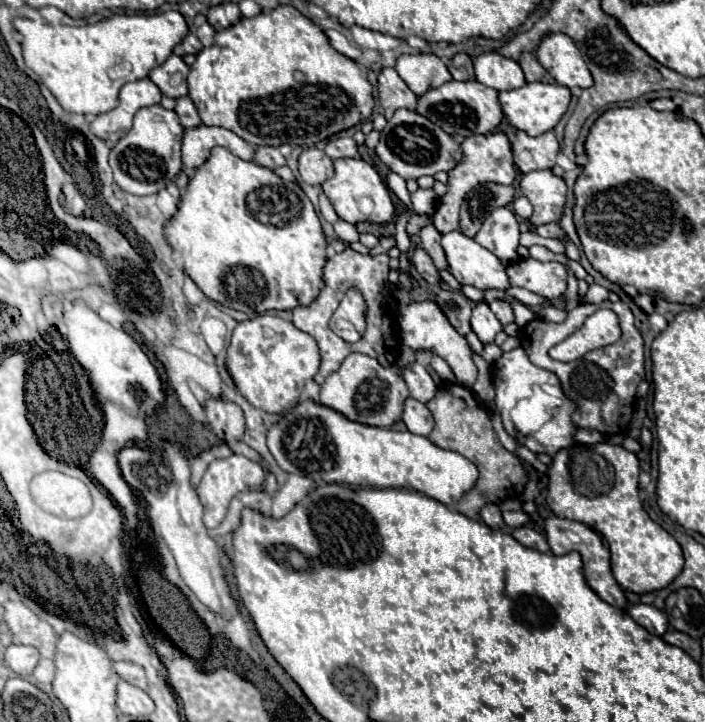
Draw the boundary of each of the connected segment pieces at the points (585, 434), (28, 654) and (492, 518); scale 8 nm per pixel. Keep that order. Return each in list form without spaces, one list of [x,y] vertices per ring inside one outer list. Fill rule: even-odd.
[[[579,429],[573,439],[577,443],[583,443],[583,445],[593,445],[593,443],[601,443],[603,441],[603,435],[599,431],[585,431],[585,429]]]
[[[9,645],[5,651],[5,665],[21,677],[29,677],[39,661],[39,651],[27,645]]]
[[[493,503],[483,505],[483,509],[481,509],[481,519],[483,519],[489,527],[493,527],[493,529],[497,529],[497,527],[503,527],[503,525],[505,525],[505,523],[503,523],[503,517],[501,517],[501,511],[499,511],[499,507],[497,507],[497,505],[493,505]]]

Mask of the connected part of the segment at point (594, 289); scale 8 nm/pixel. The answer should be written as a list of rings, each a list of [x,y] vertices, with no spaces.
[[[593,283],[593,285],[589,285],[589,291],[585,293],[585,301],[587,303],[601,303],[607,299],[607,295],[609,295],[609,291],[605,287]]]

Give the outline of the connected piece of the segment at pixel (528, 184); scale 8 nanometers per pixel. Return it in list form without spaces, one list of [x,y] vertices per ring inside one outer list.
[[[551,169],[531,171],[521,177],[521,193],[531,201],[533,215],[531,223],[543,225],[549,221],[559,221],[563,215],[567,185]]]

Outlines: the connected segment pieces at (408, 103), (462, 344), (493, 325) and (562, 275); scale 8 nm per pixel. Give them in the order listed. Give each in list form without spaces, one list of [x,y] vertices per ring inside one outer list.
[[[391,67],[381,69],[377,77],[377,89],[379,89],[379,103],[387,119],[391,119],[395,109],[401,109],[401,107],[413,109],[413,103],[417,101],[417,95],[407,87],[407,83]]]
[[[421,301],[421,303],[409,303],[405,307],[397,309],[397,329],[401,335],[403,345],[411,347],[413,351],[435,351],[439,357],[443,357],[451,371],[455,373],[455,381],[467,389],[473,387],[477,381],[477,367],[473,363],[473,351],[467,345],[465,337],[461,337],[457,331],[453,331],[451,323],[441,315],[441,309],[433,301]]]
[[[479,301],[473,307],[471,327],[477,333],[477,337],[481,339],[481,343],[491,343],[495,339],[495,335],[503,329],[503,325],[499,323],[499,319],[493,315],[493,311],[489,309],[489,305],[485,301]]]
[[[519,259],[507,267],[509,283],[543,295],[547,299],[557,299],[565,293],[567,287],[567,269],[557,261],[535,261]]]

